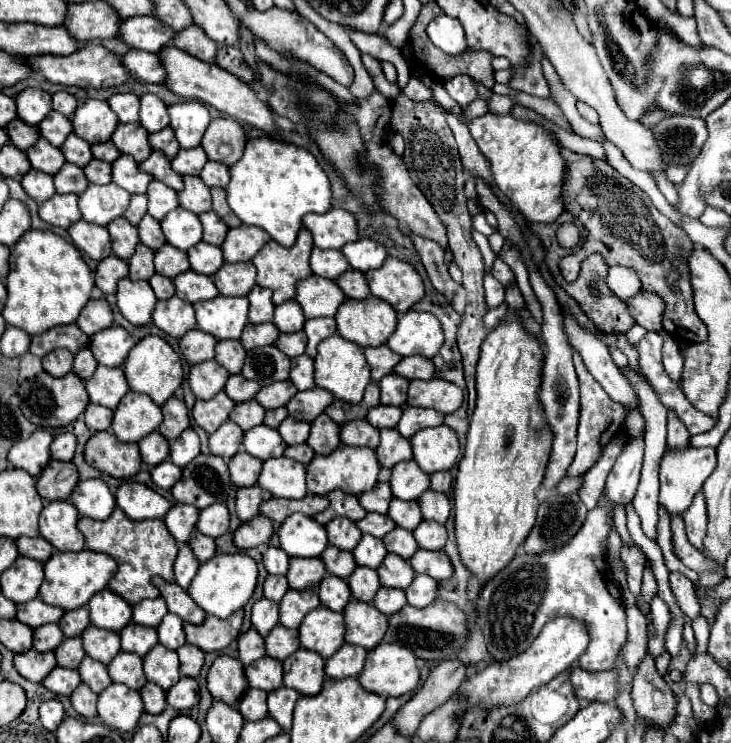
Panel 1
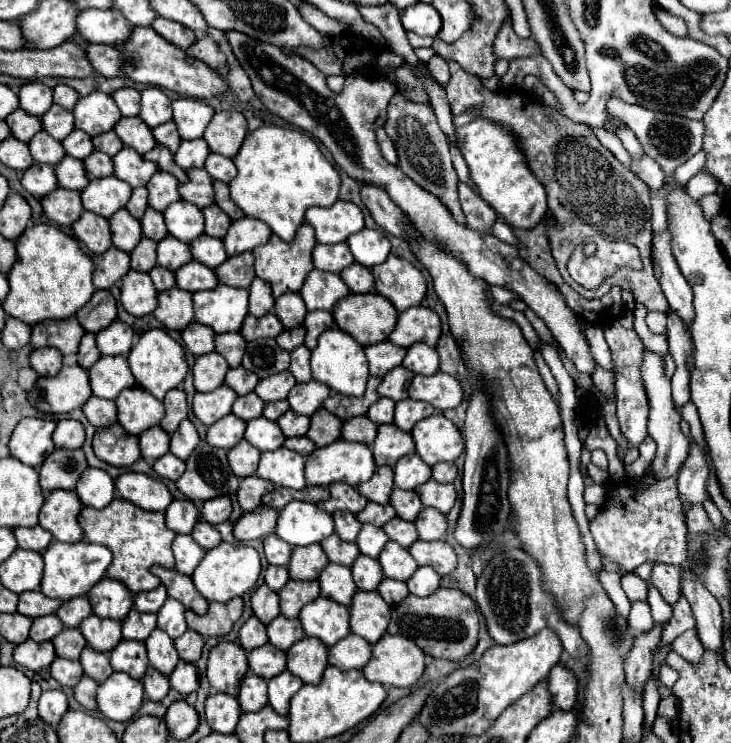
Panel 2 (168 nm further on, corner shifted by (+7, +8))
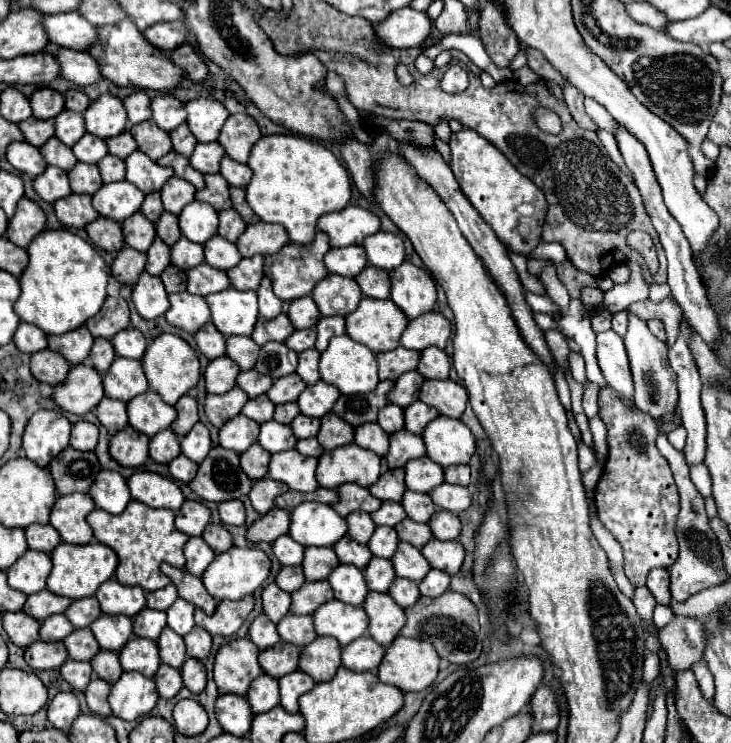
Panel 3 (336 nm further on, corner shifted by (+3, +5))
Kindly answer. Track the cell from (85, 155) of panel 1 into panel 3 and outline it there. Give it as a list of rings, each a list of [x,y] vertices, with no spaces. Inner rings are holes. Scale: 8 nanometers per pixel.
[[[85,134],[75,146],[73,146],[73,154],[77,156],[79,162],[87,162],[87,164],[97,164],[103,156],[107,156],[107,144],[103,138],[97,138],[93,134]]]

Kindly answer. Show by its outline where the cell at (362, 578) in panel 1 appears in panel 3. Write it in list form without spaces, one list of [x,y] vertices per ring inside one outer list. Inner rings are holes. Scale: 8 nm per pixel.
[[[371,558],[371,562],[365,568],[365,580],[367,580],[369,590],[387,592],[391,582],[395,580],[395,570],[391,566],[391,560]]]

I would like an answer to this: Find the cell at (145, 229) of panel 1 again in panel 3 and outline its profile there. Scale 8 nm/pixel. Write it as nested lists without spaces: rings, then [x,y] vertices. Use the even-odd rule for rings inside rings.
[[[163,212],[159,222],[157,222],[157,236],[167,244],[173,246],[179,238],[181,238],[181,230],[179,230],[179,218],[171,212]]]

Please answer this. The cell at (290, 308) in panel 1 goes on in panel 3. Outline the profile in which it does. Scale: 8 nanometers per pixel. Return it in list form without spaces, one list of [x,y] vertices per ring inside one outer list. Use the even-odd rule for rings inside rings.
[[[303,296],[299,300],[293,300],[287,312],[289,320],[293,322],[295,328],[313,328],[319,320],[319,308],[315,306],[311,296]]]

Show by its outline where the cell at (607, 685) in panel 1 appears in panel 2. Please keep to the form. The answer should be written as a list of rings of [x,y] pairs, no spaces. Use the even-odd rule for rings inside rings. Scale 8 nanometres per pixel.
[[[557,663],[551,669],[547,683],[549,683],[551,695],[553,695],[553,703],[555,703],[557,709],[569,711],[569,709],[575,707],[579,681],[577,681],[577,675],[569,667],[565,667],[563,663]]]

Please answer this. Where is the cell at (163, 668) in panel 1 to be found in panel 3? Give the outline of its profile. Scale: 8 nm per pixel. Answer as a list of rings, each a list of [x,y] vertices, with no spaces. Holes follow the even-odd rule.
[[[169,626],[161,632],[159,640],[159,652],[161,652],[161,660],[169,666],[175,666],[175,668],[181,668],[183,662],[185,662],[185,642],[183,642],[183,636],[175,634]]]

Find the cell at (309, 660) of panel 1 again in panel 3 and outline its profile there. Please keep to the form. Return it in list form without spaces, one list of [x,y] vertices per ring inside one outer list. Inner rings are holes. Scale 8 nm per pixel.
[[[321,636],[303,646],[299,668],[307,672],[315,682],[327,682],[341,666],[341,646],[331,636]]]

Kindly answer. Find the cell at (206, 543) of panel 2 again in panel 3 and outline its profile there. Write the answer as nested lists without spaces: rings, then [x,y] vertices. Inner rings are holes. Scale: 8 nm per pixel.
[[[207,524],[205,532],[203,532],[203,540],[219,554],[219,552],[227,552],[233,546],[233,538],[229,534],[229,530],[223,524]]]

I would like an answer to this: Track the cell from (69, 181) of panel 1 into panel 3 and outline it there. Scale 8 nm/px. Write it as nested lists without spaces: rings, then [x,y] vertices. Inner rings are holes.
[[[77,162],[75,168],[69,172],[69,184],[71,190],[77,194],[95,194],[103,186],[103,180],[95,164]]]

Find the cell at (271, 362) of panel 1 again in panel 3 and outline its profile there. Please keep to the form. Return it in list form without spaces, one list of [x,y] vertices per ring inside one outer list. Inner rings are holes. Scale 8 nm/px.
[[[267,342],[259,352],[255,370],[277,380],[281,376],[295,372],[297,356],[299,356],[297,352],[293,352],[291,348],[287,350],[287,346],[281,342]]]

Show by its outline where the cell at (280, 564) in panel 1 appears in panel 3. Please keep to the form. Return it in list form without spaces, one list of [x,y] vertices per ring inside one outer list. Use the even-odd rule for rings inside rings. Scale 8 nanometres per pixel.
[[[283,534],[273,542],[273,552],[283,566],[299,566],[303,562],[303,546],[299,546],[289,534]]]

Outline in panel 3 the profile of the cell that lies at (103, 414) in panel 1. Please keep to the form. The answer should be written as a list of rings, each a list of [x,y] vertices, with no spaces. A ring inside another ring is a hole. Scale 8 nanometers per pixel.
[[[103,398],[97,406],[97,418],[99,422],[109,430],[109,432],[117,432],[123,430],[129,420],[127,420],[127,404],[119,402],[119,400],[111,400],[111,398]]]

